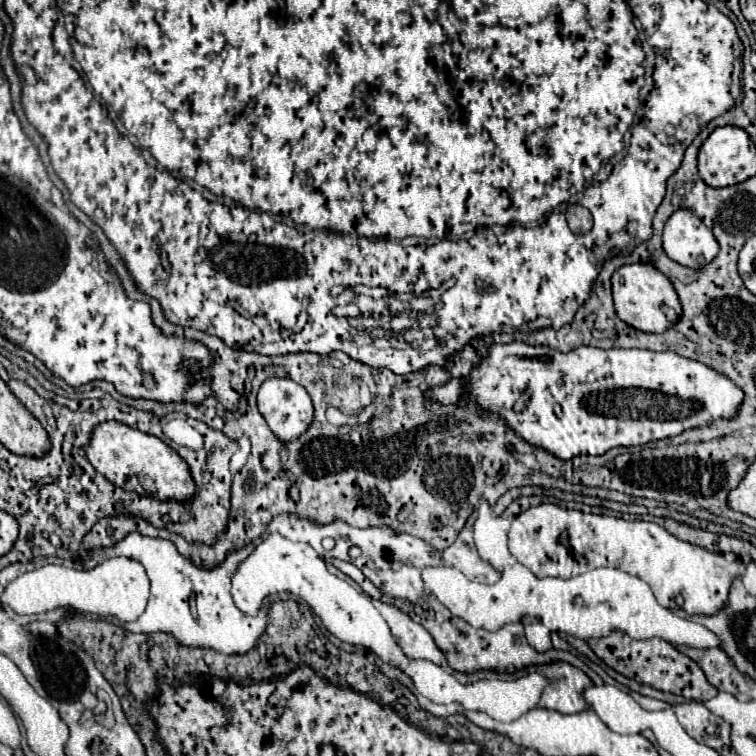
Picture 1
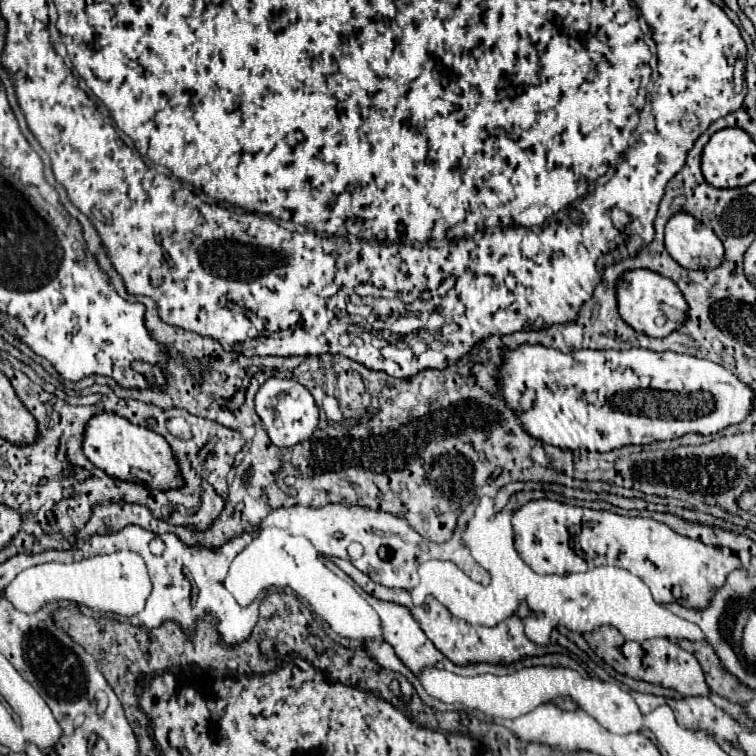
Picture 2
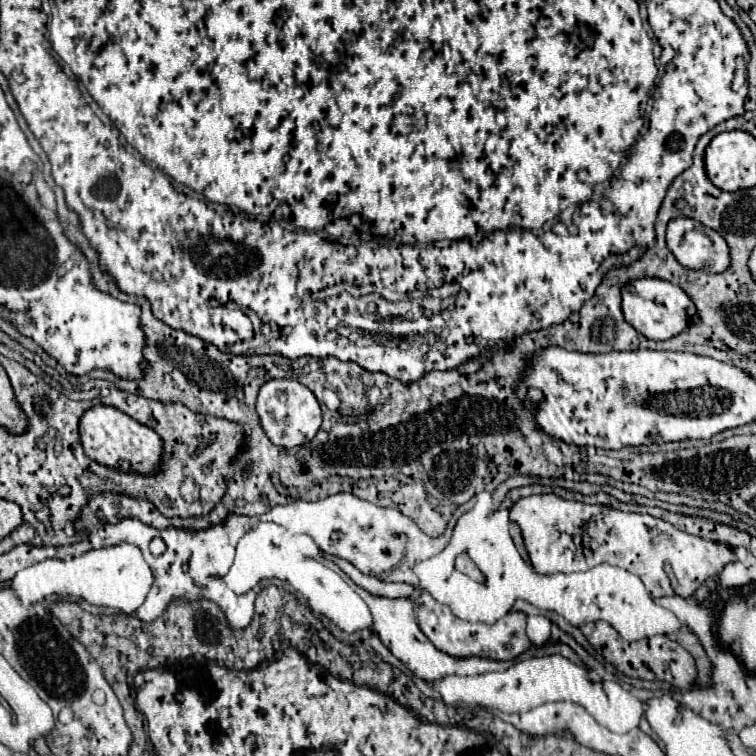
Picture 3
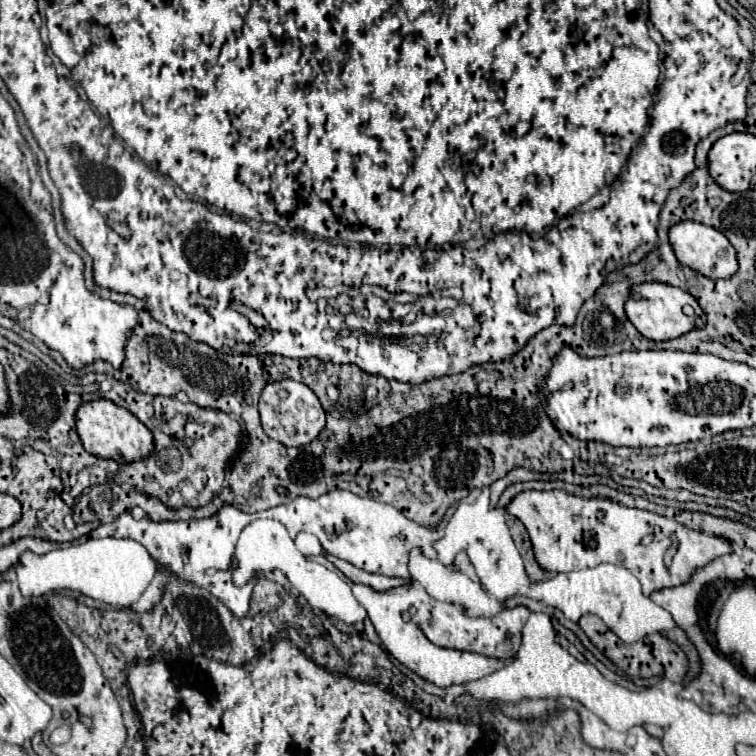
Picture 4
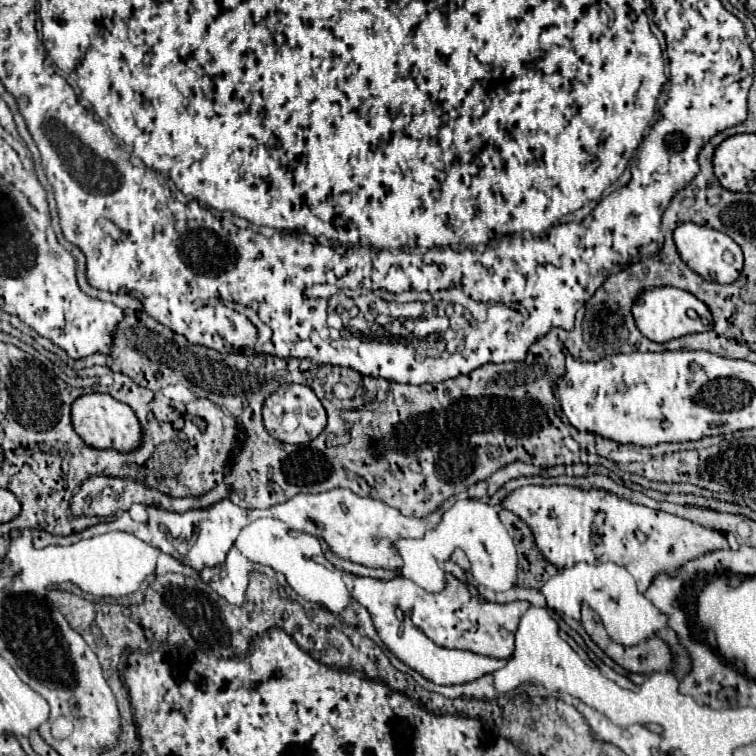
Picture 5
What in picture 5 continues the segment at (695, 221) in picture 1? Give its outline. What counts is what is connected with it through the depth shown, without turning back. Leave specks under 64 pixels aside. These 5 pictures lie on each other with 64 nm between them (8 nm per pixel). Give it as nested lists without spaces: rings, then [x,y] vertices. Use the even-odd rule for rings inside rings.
[[[680,224],[674,230],[674,242],[678,246],[680,258],[696,272],[700,274],[704,280],[712,280],[712,282],[720,282],[720,284],[732,284],[740,278],[742,274],[742,266],[744,266],[744,256],[740,246],[726,236],[724,232],[718,232],[714,228],[706,228],[706,226],[698,226],[698,224]]]

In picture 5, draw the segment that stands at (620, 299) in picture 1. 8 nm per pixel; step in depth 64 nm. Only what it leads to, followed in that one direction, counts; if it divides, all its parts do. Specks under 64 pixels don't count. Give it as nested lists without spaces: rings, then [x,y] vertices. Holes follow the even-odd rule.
[[[662,286],[662,288],[654,288],[654,290],[644,290],[638,300],[632,306],[632,314],[636,320],[638,330],[652,342],[670,342],[674,338],[682,338],[688,334],[696,334],[696,332],[706,332],[710,330],[710,310],[704,302],[700,302],[694,294],[680,290],[680,288],[672,288],[672,286]],[[688,308],[694,308],[698,312],[700,320],[692,320],[688,318]]]

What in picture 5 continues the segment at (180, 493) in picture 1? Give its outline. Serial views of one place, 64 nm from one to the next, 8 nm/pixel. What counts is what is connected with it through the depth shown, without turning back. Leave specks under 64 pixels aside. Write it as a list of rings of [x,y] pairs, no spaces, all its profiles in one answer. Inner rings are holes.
[[[102,392],[82,394],[72,402],[72,424],[76,434],[92,448],[116,448],[128,452],[140,444],[140,436],[142,436],[140,422],[136,420],[132,408],[112,398],[110,394],[102,394]]]

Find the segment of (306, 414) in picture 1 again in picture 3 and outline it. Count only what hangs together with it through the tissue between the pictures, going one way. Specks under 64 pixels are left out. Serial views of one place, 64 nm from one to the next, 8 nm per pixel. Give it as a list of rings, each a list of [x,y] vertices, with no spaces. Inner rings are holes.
[[[268,380],[258,394],[256,404],[260,424],[266,436],[282,448],[296,448],[308,444],[322,426],[322,410],[316,396],[298,380]]]

